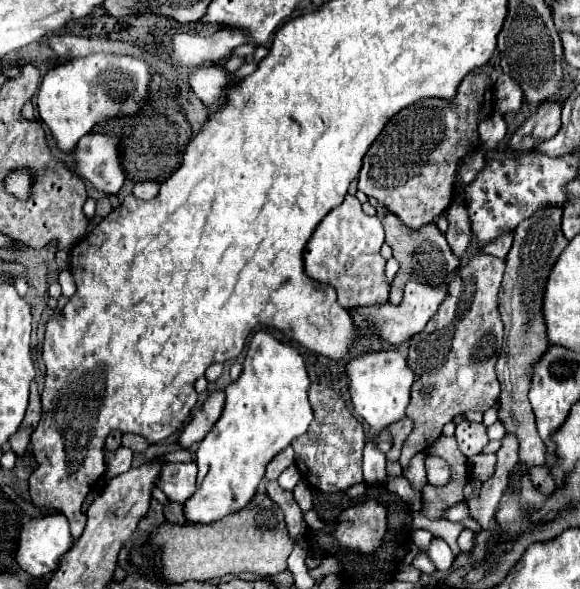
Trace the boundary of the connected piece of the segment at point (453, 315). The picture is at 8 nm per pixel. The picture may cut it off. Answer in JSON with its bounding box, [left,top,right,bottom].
[400,253,506,471]

